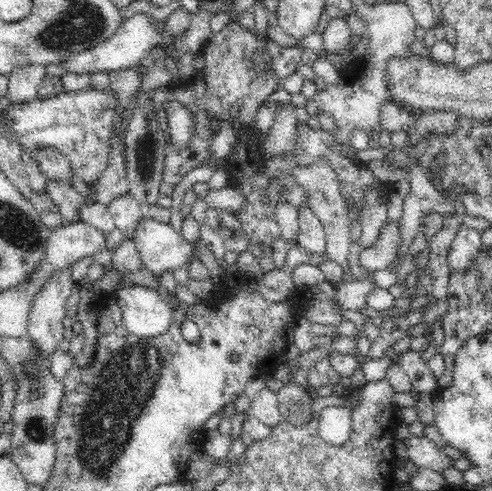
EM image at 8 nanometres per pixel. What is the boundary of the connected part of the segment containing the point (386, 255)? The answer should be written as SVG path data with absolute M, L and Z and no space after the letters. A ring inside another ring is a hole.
M391 222L382 224L378 242L370 248L362 248L359 256L360 268L366 272L384 270L390 263L398 260L394 255L403 256L401 242L399 241L399 223Z

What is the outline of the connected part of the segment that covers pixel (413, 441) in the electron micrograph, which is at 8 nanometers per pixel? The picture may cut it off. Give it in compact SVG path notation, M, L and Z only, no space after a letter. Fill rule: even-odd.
M403 436L403 442L410 462L414 462L418 469L426 468L442 473L447 468L452 468L452 458L444 452L443 447L438 447L428 437Z

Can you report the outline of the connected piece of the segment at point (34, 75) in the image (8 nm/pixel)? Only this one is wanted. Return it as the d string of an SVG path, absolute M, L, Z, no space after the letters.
M40 64L26 65L12 69L9 74L10 96L14 103L25 103L37 97L38 86L46 74L45 66Z

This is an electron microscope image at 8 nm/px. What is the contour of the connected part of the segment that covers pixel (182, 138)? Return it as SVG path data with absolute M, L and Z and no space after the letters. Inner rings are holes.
M168 100L161 105L172 145L177 148L186 147L193 136L192 126L196 124L194 113L176 100Z

